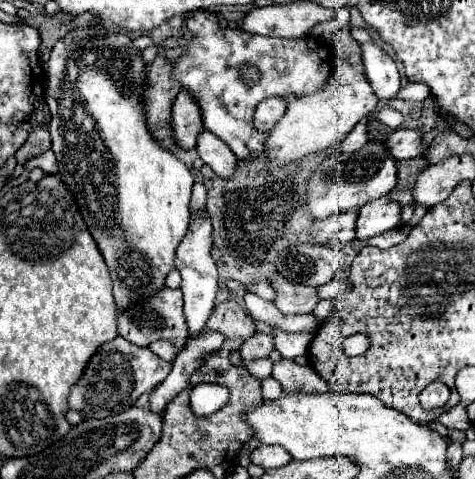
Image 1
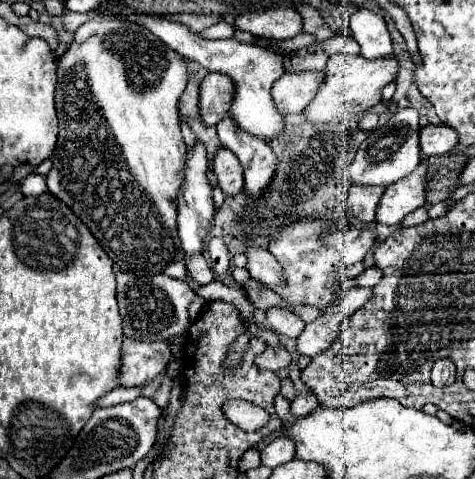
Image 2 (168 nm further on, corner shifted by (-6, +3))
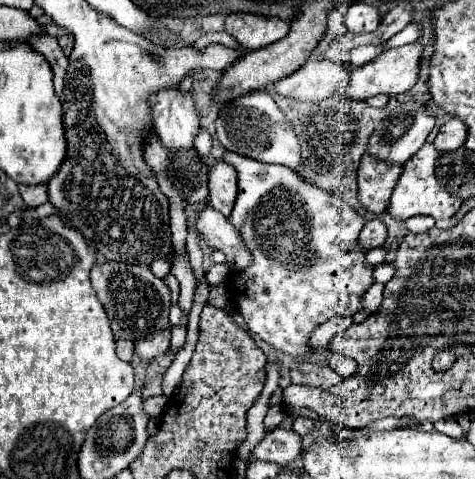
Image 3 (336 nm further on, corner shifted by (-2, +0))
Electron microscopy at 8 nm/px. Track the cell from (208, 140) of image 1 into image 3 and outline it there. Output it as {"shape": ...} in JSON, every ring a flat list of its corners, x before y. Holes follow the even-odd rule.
{"shape":[[217,162,209,174,209,204,229,216,237,198,237,172,227,162]]}

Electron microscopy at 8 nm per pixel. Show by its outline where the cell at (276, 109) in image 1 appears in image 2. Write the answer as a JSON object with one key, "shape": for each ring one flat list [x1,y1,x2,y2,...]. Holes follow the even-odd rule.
{"shape":[[323,71,283,73,281,79,273,83,271,89,271,97,277,111,281,111,283,117,301,113,315,97,319,85,323,83,323,77,325,77]]}

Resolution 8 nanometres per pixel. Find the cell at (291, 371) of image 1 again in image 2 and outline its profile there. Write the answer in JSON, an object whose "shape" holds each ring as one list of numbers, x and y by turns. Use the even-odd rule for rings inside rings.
{"shape":[[297,393,297,397,291,403,291,415,293,417,303,417,303,415,311,413,317,405,319,405,319,401,315,399,313,393]]}

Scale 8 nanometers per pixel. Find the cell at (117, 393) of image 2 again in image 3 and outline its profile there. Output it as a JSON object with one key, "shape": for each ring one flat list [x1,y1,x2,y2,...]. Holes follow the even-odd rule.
{"shape":[[153,396,153,398,143,400,143,406,151,418,161,418,163,412,167,410,167,398,165,396]]}

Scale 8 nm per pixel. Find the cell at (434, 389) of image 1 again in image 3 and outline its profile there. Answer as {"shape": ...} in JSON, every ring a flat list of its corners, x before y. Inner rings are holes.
{"shape":[[439,350,439,352,435,354,435,358,433,358,433,370,435,370,435,372,445,372,447,368,451,368,453,362,455,362,453,352,449,352,449,350]]}

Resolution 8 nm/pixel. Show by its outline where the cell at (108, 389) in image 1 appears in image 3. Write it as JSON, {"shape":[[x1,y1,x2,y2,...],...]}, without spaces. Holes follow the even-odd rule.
{"shape":[[167,328,163,332,159,332,159,334,153,334,151,338,135,342,135,352,141,358,153,360,155,356,159,356,159,354,163,354,163,352,169,350,169,342,171,342,171,330]]}

